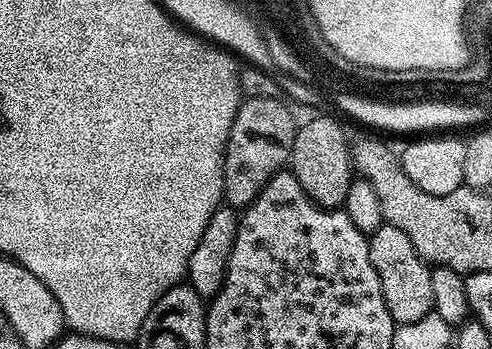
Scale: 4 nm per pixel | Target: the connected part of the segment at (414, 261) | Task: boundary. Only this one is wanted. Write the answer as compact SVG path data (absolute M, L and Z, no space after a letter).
M383 221L380 229L373 231L368 238L372 269L376 269L376 277L380 277L384 305L388 305L388 313L395 324L420 321L420 317L431 314L434 310L434 302L430 267L426 260L421 259L416 253L412 241L408 241L408 236L401 229L396 229L396 225L388 225Z

